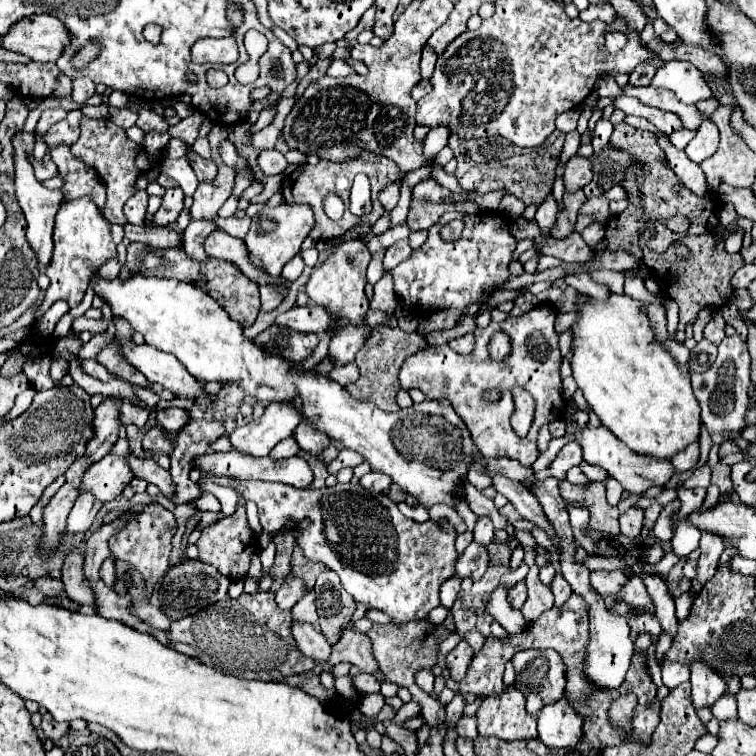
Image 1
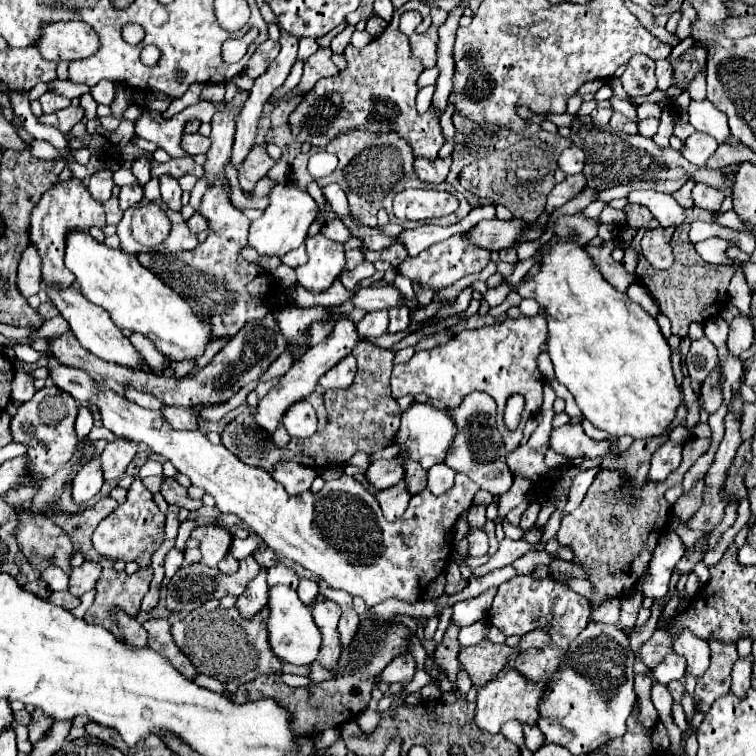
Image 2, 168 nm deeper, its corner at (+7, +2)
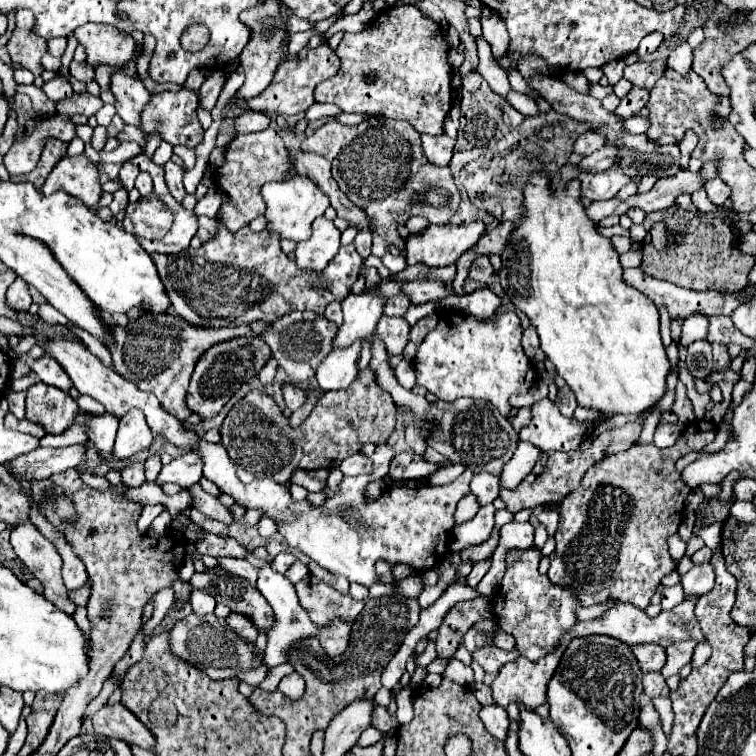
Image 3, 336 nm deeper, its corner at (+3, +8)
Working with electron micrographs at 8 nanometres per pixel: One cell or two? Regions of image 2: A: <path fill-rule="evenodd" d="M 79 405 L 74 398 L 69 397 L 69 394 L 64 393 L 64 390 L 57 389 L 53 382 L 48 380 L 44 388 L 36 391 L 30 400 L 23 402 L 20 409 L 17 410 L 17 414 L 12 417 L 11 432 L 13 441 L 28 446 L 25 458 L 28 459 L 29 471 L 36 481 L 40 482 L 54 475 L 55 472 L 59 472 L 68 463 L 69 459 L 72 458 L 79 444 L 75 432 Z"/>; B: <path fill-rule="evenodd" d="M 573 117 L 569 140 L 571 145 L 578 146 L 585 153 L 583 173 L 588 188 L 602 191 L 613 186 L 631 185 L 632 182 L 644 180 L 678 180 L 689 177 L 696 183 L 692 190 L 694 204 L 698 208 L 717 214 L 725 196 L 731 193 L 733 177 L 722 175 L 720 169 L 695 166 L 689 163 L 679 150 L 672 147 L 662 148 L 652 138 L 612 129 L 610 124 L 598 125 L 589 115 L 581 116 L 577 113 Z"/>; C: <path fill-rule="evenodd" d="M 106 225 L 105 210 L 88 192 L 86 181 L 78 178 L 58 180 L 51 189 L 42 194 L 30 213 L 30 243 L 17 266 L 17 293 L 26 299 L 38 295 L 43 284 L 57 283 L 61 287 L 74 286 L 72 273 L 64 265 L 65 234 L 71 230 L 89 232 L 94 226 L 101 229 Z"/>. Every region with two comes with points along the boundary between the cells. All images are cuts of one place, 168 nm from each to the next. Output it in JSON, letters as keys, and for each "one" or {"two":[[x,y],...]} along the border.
{"A":"one","B":{"two":[[696,183],[707,183],[721,189],[726,194]]},"C":{"two":[[31,242],[40,258],[40,275],[43,283]]}}

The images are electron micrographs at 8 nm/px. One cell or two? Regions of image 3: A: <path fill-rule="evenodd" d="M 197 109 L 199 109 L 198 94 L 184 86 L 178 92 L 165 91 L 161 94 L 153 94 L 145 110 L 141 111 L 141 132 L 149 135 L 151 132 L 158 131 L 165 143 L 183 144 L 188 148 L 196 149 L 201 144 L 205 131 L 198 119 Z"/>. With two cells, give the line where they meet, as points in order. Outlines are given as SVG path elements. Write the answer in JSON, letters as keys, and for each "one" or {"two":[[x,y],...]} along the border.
{"A":"one"}

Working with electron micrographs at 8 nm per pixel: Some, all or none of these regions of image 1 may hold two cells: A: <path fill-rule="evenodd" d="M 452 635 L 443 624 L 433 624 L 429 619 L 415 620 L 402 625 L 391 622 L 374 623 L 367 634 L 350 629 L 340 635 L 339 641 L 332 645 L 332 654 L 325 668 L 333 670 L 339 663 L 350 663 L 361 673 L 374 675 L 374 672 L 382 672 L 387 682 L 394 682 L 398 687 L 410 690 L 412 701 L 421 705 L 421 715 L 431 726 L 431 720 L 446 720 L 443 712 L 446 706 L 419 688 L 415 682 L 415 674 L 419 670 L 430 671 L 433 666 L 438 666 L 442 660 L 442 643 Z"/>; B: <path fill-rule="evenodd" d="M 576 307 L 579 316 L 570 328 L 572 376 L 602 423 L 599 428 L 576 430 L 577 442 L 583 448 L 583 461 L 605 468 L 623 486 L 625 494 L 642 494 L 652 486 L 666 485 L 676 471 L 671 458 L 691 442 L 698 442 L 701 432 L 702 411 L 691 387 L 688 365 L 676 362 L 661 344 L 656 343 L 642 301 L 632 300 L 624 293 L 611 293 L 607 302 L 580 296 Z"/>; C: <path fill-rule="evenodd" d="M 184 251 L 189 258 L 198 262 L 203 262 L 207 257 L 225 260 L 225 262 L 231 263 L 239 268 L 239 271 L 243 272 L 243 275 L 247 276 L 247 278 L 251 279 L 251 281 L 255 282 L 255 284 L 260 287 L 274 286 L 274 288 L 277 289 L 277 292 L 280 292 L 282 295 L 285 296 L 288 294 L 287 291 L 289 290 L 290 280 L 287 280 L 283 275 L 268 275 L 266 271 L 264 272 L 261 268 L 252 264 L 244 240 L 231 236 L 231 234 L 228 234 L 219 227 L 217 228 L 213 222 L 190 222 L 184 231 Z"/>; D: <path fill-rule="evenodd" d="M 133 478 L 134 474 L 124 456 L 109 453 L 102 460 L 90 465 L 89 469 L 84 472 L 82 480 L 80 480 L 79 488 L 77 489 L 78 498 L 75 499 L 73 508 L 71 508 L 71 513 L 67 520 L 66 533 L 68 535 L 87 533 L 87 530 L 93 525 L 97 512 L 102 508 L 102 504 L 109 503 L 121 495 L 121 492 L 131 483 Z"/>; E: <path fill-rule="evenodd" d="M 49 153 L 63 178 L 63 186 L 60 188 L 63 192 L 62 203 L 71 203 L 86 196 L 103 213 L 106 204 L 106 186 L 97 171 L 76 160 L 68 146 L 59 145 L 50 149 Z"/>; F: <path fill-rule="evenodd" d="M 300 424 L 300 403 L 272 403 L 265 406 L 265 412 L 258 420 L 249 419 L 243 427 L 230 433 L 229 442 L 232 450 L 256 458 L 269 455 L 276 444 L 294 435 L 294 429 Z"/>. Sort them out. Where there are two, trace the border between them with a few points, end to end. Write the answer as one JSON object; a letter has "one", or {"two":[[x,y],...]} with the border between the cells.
{"A":{"two":[[365,635],[370,640],[371,653],[379,670]]},"B":{"two":[[602,425],[606,425],[631,449],[644,455],[669,461]]},"C":{"two":[[215,226],[203,242],[204,252],[208,256]]},"D":{"two":[[78,495],[91,494],[102,503]]},"E":"one","F":"one"}

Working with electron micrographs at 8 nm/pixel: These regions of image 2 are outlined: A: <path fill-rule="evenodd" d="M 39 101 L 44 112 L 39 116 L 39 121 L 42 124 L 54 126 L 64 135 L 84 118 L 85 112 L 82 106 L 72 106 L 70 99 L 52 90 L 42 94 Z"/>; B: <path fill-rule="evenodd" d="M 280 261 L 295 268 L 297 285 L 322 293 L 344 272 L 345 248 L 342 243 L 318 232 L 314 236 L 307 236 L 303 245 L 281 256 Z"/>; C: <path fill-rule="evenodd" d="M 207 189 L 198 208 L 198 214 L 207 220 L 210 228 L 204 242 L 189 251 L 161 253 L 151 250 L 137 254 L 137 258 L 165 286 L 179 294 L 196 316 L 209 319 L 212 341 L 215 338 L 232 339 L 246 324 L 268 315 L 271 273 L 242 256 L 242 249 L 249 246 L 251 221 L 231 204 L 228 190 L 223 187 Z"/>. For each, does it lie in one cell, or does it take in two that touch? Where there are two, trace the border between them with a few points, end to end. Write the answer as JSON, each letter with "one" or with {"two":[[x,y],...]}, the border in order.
{"A":{"two":[[71,105],[57,110],[44,113]]},"B":{"two":[[303,244],[306,260],[294,267]]},"C":"one"}

